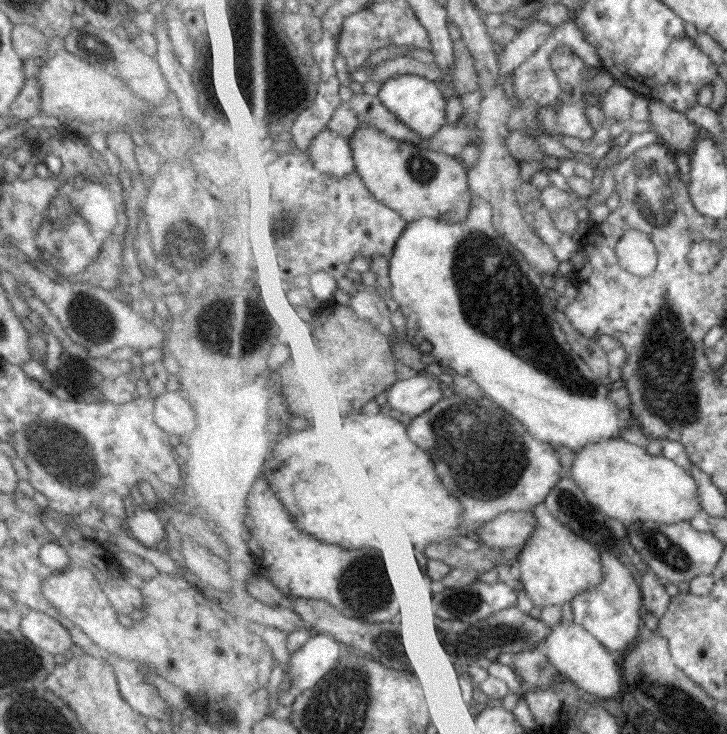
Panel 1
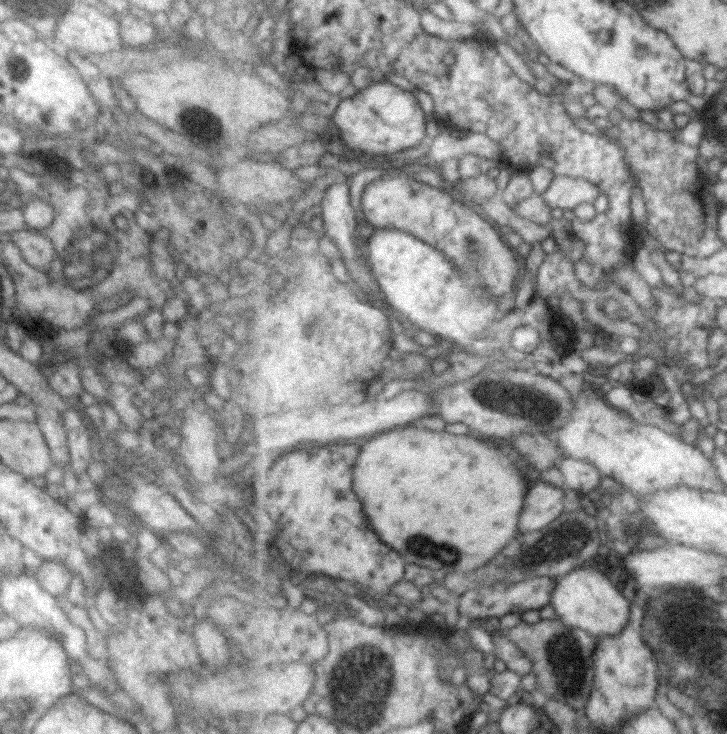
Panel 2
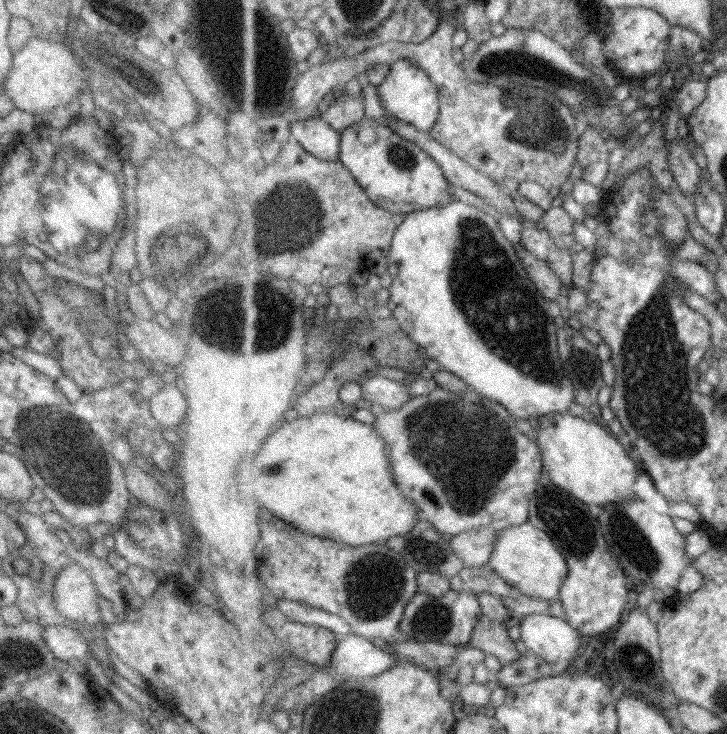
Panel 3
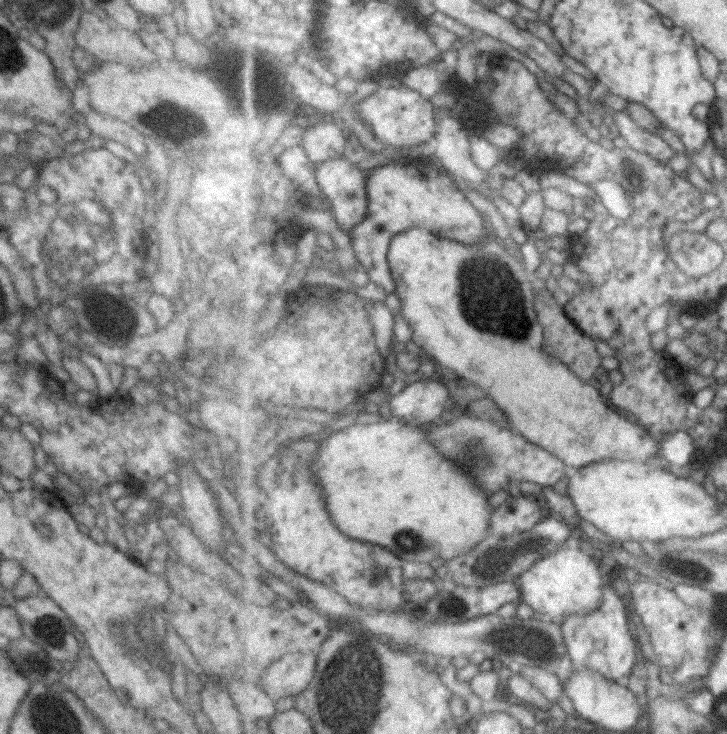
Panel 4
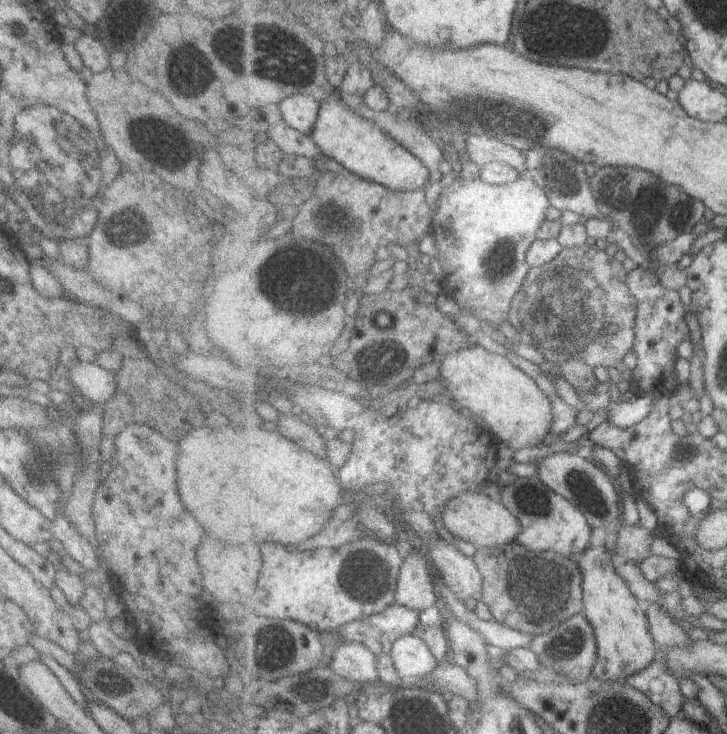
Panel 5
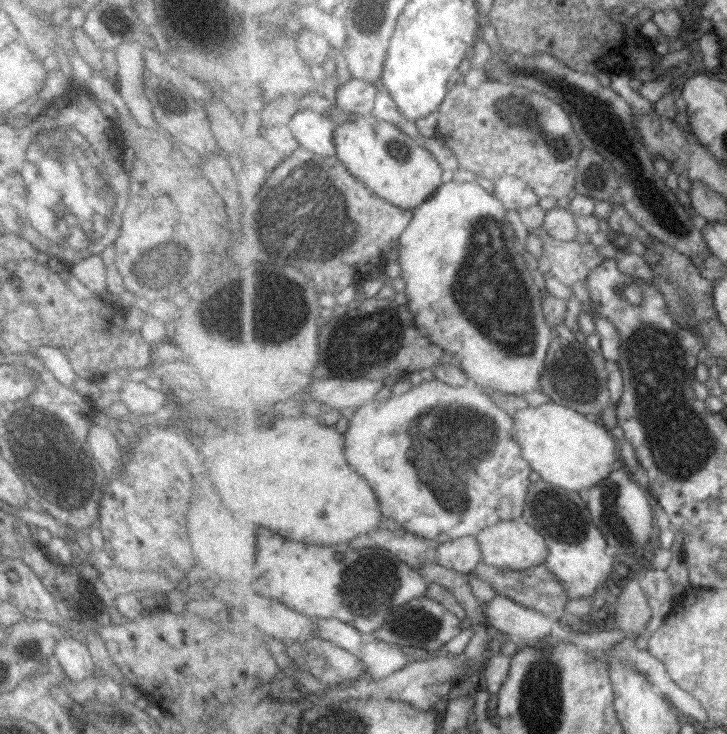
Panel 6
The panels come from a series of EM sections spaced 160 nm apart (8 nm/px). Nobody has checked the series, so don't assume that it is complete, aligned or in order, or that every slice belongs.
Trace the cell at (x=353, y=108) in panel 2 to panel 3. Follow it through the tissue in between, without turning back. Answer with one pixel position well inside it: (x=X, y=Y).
(x=410, y=95)

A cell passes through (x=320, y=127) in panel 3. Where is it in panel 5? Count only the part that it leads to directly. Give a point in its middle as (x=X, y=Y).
(x=301, y=112)

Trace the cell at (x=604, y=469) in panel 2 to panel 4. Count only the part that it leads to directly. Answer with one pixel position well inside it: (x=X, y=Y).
(x=473, y=310)

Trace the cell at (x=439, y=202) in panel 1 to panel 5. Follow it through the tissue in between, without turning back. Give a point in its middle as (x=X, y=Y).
(x=359, y=146)

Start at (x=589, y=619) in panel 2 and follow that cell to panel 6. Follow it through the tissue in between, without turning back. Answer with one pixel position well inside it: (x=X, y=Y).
(x=517, y=546)

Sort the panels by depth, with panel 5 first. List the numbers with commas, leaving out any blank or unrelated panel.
5, 6, 3, 1, 4, 2

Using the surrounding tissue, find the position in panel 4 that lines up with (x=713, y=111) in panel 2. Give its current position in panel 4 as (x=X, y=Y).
(x=725, y=115)

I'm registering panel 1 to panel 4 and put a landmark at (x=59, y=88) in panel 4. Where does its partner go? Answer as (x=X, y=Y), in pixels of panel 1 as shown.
(x=52, y=90)

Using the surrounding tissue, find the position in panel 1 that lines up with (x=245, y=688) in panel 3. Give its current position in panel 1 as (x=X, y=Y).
(x=239, y=690)

